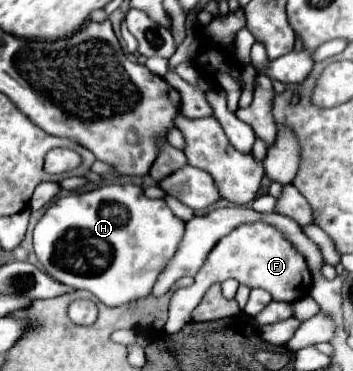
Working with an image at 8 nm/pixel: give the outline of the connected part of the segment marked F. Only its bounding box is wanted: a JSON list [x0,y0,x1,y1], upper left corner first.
[164,222,312,334]

